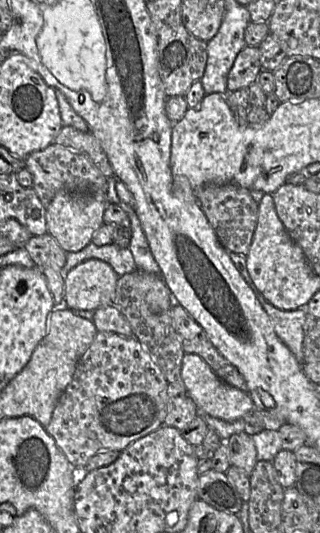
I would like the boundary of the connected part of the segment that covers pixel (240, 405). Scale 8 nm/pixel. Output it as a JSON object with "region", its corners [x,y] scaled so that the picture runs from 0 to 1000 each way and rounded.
{"region":[[[575,664],[569,711],[584,739],[603,749],[628,779],[656,779],[703,790],[734,790],[800,769],[775,735],[763,735],[694,715],[653,683],[619,664]]]}

